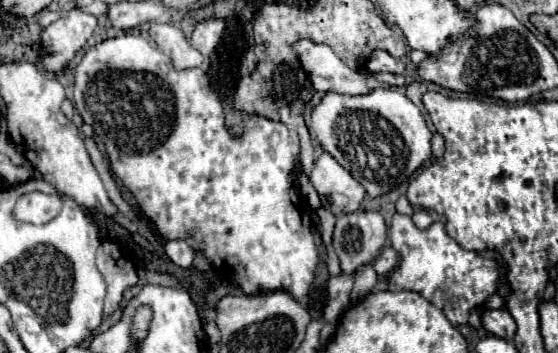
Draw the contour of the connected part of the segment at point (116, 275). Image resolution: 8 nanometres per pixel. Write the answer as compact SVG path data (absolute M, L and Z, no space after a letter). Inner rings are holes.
M102 241L96 253L96 265L108 283L108 293L104 301L104 315L110 317L124 297L128 287L134 287L140 277L130 259L124 257L120 245L116 241Z

